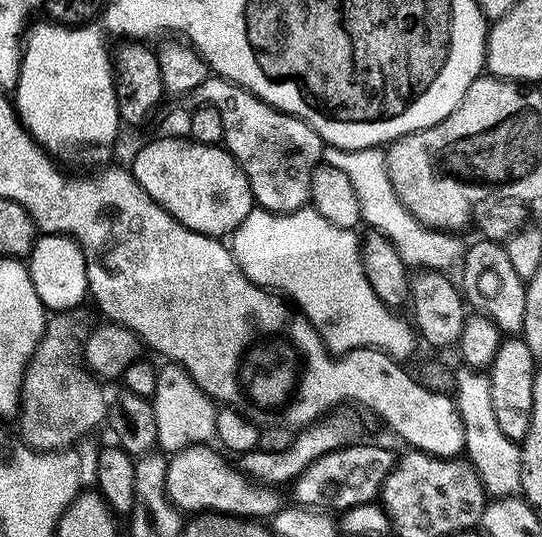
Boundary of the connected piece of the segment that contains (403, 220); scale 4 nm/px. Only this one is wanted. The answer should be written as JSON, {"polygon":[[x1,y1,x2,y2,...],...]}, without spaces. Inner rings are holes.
{"polygon":[[326,145,322,149,322,161,337,170,343,171,350,179,359,199,362,221,369,228,388,238,400,253,405,264,411,268,430,271,448,271,462,259,465,246,454,233,429,228,416,219,401,203,391,185,390,174,386,166,386,151,380,148,364,148,357,151,343,151,342,148]]}

